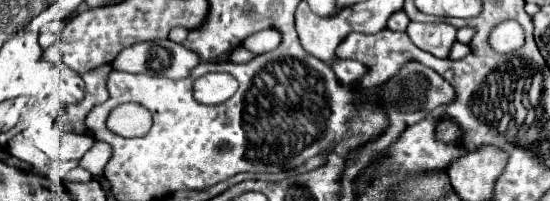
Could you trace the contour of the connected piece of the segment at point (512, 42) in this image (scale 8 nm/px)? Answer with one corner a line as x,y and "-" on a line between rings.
500,21
492,27
488,43
498,53
516,51
524,43
524,31
516,21

